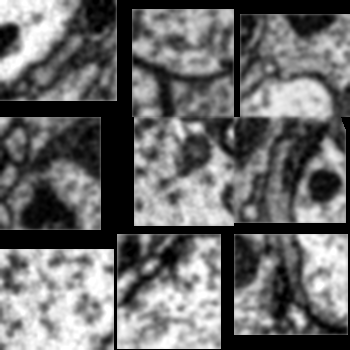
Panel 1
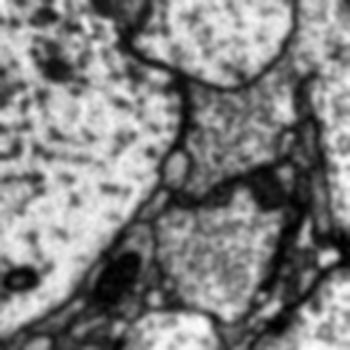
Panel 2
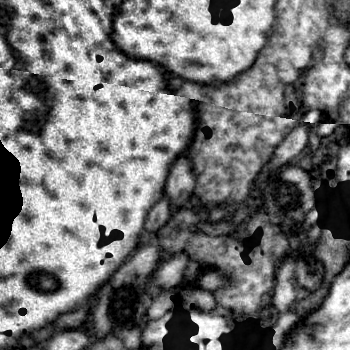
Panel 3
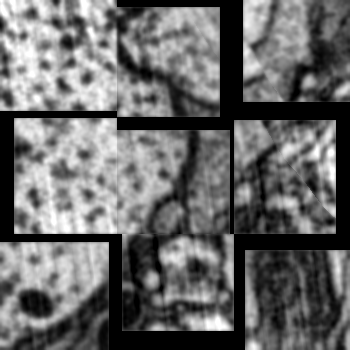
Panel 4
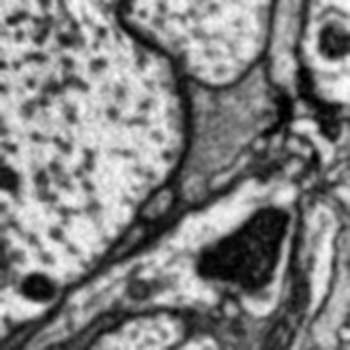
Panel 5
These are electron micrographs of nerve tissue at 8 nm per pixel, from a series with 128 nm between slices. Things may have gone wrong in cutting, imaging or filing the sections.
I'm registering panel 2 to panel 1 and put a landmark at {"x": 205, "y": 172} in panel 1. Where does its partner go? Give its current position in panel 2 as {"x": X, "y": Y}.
{"x": 106, "y": 67}

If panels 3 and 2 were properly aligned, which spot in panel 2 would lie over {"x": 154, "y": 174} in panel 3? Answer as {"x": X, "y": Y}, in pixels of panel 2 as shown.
{"x": 144, "y": 176}

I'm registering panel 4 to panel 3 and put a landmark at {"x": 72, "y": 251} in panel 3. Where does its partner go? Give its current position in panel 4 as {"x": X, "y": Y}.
{"x": 62, "y": 268}

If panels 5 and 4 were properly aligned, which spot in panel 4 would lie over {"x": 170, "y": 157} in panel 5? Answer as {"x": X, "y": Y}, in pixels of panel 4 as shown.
{"x": 175, "y": 180}

